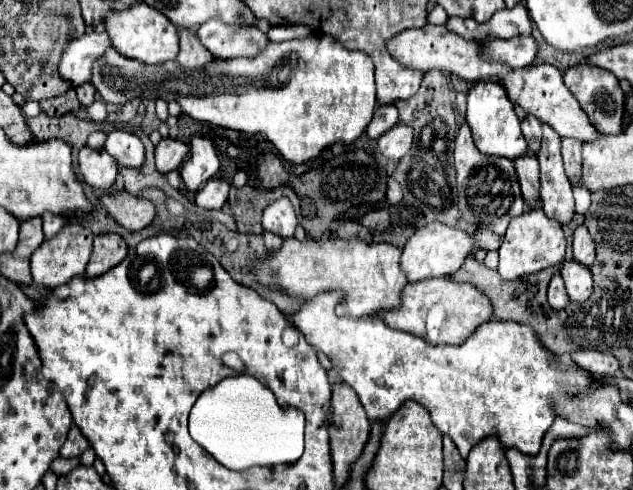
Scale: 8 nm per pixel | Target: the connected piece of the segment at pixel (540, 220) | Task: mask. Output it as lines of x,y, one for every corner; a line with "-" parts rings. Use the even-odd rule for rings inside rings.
534,207
534,209
526,209
518,217
512,217
498,253
500,253
500,265
498,265
500,277
518,279
522,275
538,273
546,267
554,267
562,263
566,253
566,237
562,225
556,219
546,217
542,207

